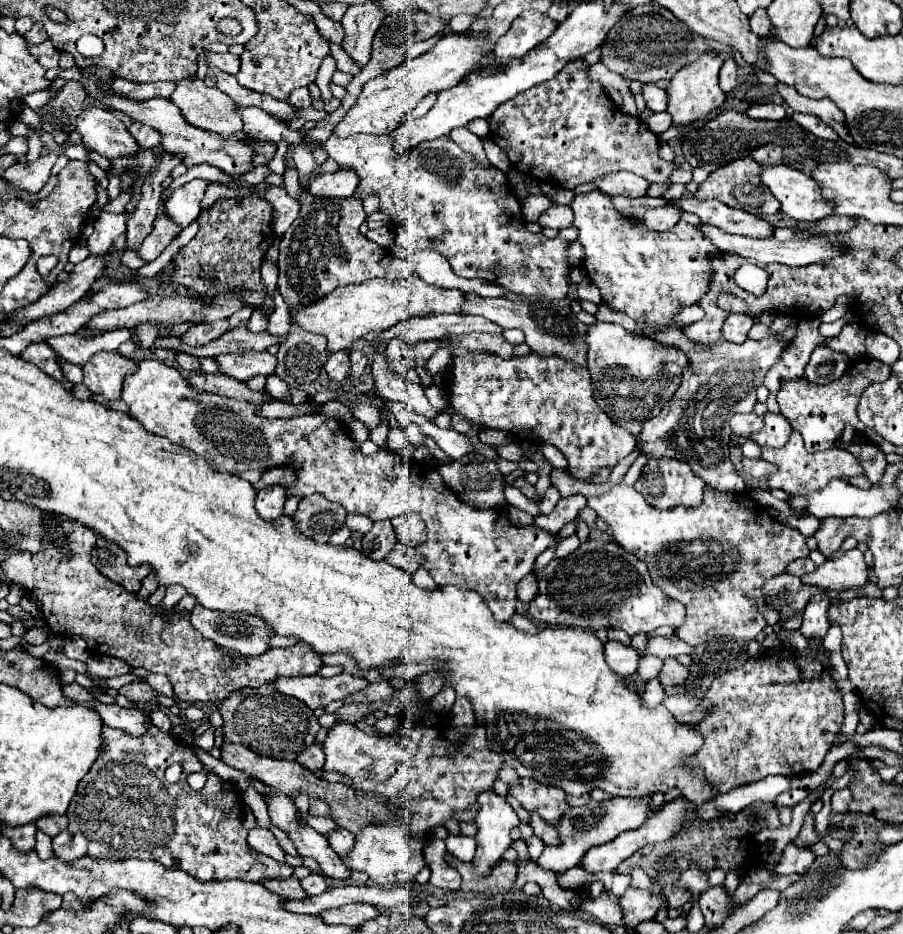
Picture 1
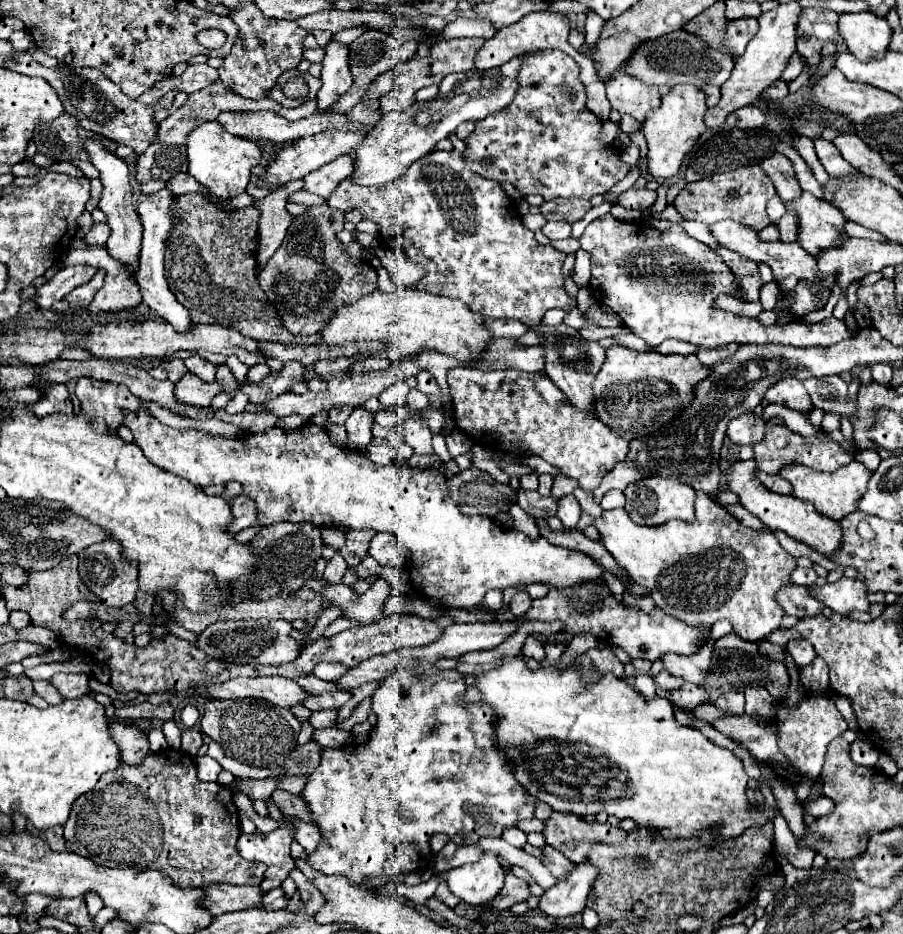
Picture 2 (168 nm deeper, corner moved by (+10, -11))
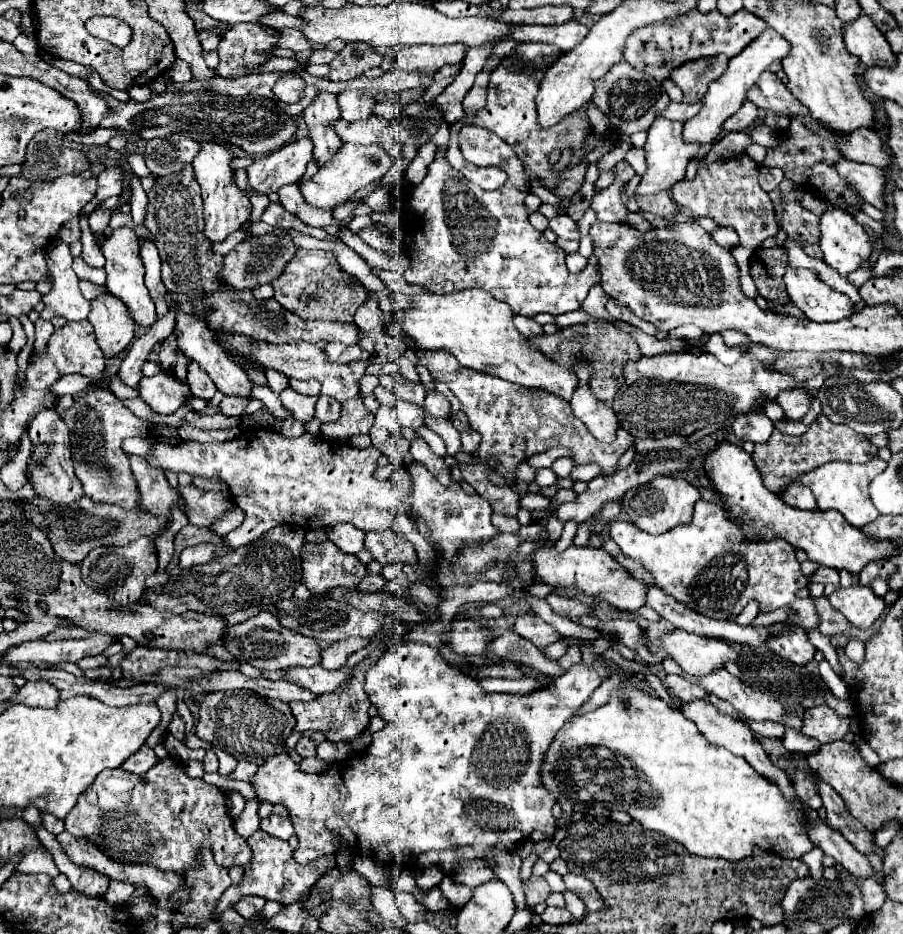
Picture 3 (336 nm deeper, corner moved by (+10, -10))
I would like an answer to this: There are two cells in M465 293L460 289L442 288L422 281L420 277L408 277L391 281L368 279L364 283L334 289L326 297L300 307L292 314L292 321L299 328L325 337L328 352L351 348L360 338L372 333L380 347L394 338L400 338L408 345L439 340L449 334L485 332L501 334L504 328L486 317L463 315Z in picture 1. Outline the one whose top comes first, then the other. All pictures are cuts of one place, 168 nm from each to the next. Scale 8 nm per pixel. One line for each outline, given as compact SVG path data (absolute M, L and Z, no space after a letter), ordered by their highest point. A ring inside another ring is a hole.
M408 277L391 281L368 279L364 283L334 289L326 297L300 307L292 314L292 321L299 328L325 337L328 352L351 348L360 338L368 338L394 327L397 323L414 317L428 315L463 314L465 293L460 289L442 288L422 281L420 277Z
M443 314L407 319L380 334L374 335L373 339L381 343L378 346L383 348L394 338L400 338L412 346L427 340L439 340L449 334L473 332L501 334L502 331L504 328L499 327L497 323L486 319L486 317Z

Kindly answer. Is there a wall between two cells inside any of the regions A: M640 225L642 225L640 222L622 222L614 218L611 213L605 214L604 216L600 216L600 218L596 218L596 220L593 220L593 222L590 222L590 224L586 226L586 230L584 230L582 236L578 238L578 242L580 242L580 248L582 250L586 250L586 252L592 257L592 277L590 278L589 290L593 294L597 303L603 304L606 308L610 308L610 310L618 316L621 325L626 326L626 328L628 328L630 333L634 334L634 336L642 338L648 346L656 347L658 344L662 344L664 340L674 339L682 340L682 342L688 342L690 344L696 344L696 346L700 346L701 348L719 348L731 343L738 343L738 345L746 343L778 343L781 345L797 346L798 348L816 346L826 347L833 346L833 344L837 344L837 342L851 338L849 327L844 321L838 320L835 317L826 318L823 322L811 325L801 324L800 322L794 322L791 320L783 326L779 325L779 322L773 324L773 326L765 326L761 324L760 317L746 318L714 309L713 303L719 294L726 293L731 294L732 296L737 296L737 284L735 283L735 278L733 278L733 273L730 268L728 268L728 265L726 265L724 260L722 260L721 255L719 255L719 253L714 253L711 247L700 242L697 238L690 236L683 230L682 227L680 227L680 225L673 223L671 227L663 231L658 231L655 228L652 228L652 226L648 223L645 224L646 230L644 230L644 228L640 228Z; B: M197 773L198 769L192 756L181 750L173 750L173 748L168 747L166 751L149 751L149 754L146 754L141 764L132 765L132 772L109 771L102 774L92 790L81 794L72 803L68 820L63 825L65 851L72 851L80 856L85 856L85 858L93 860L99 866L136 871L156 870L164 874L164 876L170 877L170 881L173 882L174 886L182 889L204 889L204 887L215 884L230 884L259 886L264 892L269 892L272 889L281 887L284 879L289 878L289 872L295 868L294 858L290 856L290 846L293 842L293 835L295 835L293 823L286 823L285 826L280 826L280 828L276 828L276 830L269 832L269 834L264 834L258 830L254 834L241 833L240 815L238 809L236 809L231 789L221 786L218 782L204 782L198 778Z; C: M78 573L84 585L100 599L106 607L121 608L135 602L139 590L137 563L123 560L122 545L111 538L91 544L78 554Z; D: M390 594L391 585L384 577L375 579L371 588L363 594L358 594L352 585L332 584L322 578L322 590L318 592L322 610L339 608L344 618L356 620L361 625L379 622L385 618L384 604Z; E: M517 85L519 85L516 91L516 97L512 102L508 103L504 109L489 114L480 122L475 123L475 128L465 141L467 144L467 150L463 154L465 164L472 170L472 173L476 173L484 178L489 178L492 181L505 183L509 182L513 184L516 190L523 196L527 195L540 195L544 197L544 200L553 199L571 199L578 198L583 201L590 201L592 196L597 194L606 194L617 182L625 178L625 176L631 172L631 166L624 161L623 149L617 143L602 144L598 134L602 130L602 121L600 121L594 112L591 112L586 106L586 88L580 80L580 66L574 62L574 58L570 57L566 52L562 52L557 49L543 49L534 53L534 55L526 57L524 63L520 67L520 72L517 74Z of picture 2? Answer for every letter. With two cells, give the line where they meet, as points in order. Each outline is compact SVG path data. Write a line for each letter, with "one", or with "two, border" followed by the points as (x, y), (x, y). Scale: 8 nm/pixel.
A: one
B: two, border (240, 832), (236, 841), (237, 853), (241, 857), (264, 864), (263, 878), (259, 885)
C: one
D: one
E: one

